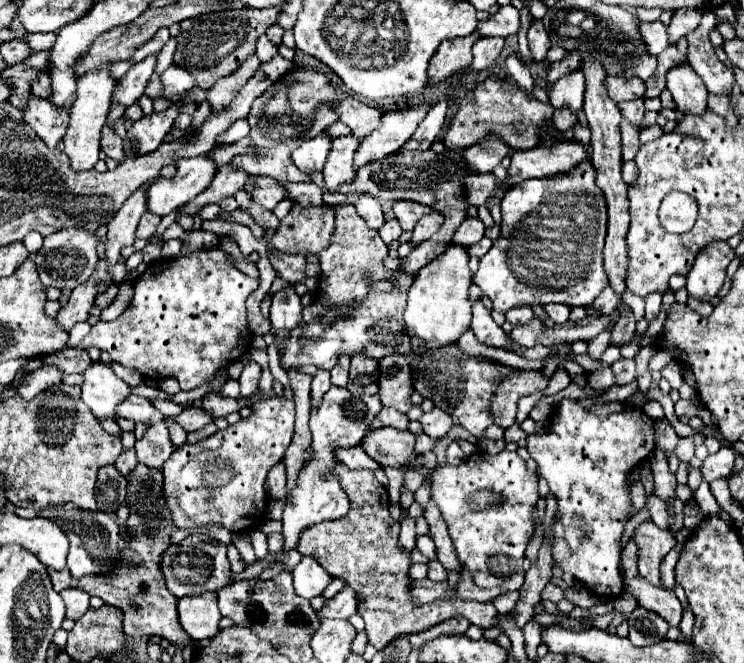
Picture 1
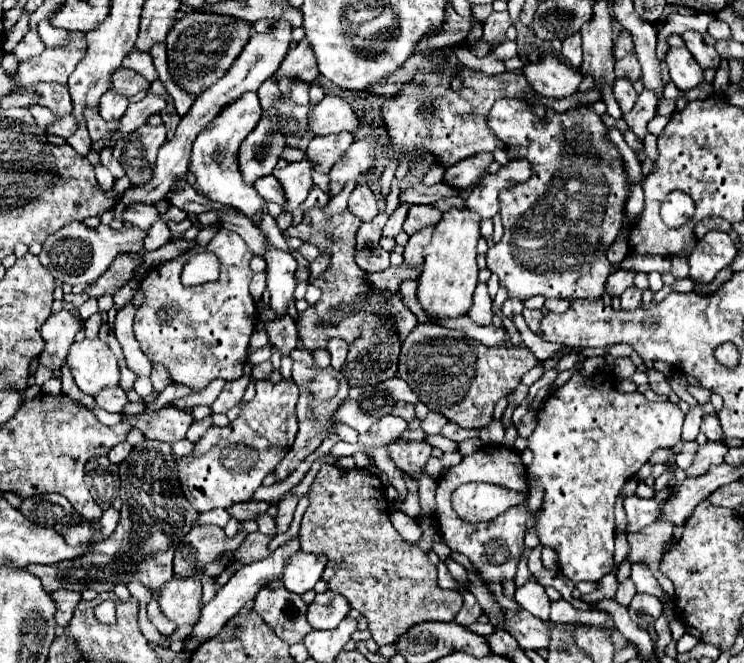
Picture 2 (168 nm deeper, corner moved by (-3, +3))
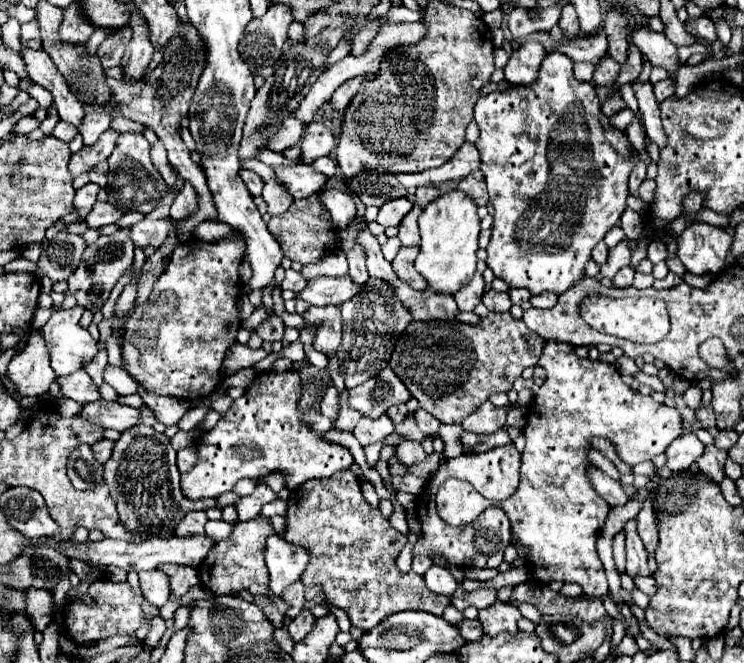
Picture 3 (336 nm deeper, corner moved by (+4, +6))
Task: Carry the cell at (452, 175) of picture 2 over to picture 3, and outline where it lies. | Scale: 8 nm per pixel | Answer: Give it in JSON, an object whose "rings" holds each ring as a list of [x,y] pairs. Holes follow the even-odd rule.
{"rings":[[[424,185],[424,187],[418,187],[416,189],[416,197],[418,197],[418,205],[420,207],[426,207],[430,201],[434,201],[440,195],[442,195],[440,189],[434,187],[434,185]]]}

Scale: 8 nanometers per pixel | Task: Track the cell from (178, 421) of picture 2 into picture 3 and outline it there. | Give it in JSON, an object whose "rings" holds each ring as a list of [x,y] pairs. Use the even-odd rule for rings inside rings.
{"rings":[[[104,399],[94,401],[92,405],[84,405],[82,417],[92,421],[94,425],[100,425],[104,429],[116,429],[120,433],[140,425],[140,409]]]}

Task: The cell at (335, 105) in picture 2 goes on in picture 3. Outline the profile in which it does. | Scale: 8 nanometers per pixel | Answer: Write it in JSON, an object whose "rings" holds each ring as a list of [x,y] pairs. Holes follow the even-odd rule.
{"rings":[[[294,115],[284,119],[284,125],[280,127],[280,131],[276,133],[276,141],[272,141],[272,145],[268,145],[272,151],[284,151],[288,147],[294,147],[300,143],[302,133],[304,133],[304,121],[296,119]]]}

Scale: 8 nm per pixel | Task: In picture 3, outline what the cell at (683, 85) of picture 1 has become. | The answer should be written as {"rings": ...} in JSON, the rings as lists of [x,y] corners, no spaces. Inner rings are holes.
{"rings":[[[640,27],[634,29],[632,43],[640,49],[640,53],[648,57],[654,67],[668,71],[668,75],[676,75],[682,67],[678,59],[678,47],[672,45],[662,33],[654,33],[648,27]]]}

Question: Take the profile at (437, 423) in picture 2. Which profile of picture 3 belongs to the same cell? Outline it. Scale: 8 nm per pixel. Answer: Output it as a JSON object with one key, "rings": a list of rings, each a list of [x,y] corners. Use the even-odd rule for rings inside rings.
{"rings":[[[418,409],[416,413],[414,413],[414,419],[416,419],[416,425],[418,425],[418,429],[424,433],[424,435],[434,435],[436,431],[438,431],[438,427],[440,427],[440,421],[436,419],[436,417],[432,417],[428,411],[424,411],[424,409]]]}

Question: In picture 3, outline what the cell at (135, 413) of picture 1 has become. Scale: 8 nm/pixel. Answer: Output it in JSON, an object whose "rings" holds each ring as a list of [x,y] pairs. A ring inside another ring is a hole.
{"rings":[[[80,369],[80,373],[72,373],[72,377],[58,377],[58,383],[62,387],[64,397],[74,399],[78,403],[92,403],[100,399],[100,391],[98,387],[92,383],[90,375]]]}

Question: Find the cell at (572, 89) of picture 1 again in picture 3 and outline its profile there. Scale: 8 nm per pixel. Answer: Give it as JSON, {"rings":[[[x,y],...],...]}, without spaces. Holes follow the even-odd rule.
{"rings":[[[522,41],[520,49],[512,53],[504,75],[512,85],[532,85],[538,79],[540,65],[546,57],[546,49],[538,41]]]}

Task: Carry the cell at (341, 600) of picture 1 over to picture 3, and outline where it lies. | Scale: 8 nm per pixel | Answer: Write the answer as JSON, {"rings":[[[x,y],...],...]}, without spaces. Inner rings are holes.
{"rings":[[[302,609],[300,615],[298,615],[296,619],[290,621],[288,631],[290,631],[290,635],[292,635],[294,641],[300,641],[306,633],[310,633],[310,631],[314,629],[314,625],[316,625],[316,617],[314,617],[314,613],[312,613],[310,609]]]}

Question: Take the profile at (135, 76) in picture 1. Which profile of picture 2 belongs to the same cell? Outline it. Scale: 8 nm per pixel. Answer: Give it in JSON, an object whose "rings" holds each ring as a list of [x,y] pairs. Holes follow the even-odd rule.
{"rings":[[[105,92],[103,94],[103,100],[99,102],[99,114],[107,122],[119,120],[125,114],[127,106],[129,106],[129,100],[127,98],[123,98],[123,96],[115,94],[115,92]]]}

